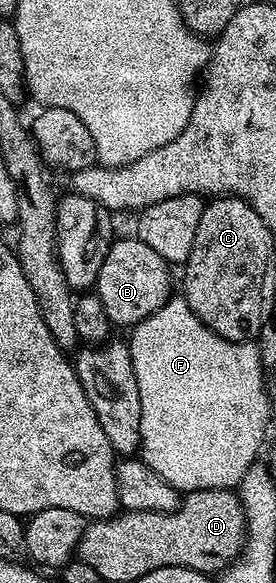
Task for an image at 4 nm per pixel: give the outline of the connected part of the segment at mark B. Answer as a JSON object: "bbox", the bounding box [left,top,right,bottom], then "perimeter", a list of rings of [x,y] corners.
{"bbox":[95,235,174,327],"perimeter":[[[136,235],[118,236],[109,246],[95,284],[95,292],[99,299],[103,299],[103,311],[107,311],[110,322],[114,326],[134,327],[163,307],[174,292],[169,272],[169,262],[162,259],[153,248],[147,247],[147,243],[143,243]]]}

